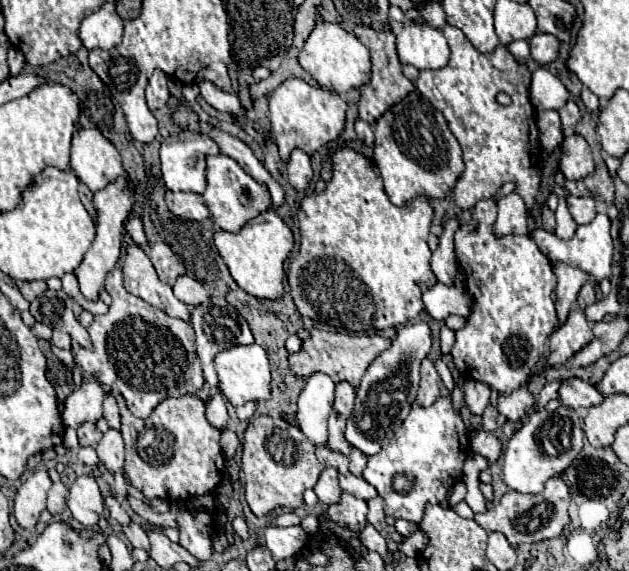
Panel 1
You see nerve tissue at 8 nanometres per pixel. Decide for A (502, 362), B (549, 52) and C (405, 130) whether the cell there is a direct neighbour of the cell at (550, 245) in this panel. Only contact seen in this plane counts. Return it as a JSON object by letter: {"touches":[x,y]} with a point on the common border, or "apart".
{"A":{"touches":[539,248]},"B":"apart","C":"apart"}

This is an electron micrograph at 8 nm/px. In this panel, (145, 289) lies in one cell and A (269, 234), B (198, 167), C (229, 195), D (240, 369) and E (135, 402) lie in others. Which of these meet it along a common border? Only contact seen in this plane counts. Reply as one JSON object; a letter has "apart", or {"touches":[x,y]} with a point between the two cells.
{"A":"apart","B":"apart","C":"apart","D":"apart","E":{"touches":[148,301]}}

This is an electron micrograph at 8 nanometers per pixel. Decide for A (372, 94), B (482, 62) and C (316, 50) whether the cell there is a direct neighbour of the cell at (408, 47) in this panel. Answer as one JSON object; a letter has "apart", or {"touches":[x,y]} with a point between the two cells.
{"A":{"touches":[397,52]},"B":{"touches":[449,54]},"C":"apart"}

